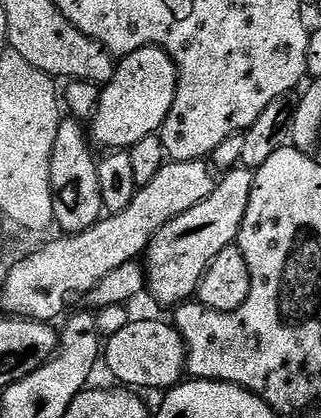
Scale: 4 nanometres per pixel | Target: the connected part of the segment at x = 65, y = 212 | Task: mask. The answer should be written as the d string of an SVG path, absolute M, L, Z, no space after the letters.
M77 118L63 119L62 125L56 130L56 146L52 146L52 158L50 159L50 181L54 195L54 224L57 227L62 227L63 233L73 234L88 230L92 225L98 223L104 215L102 199L100 198L98 160L93 151L95 152L95 149L92 147L87 125Z

